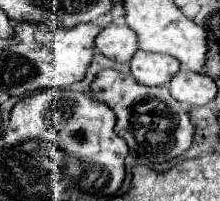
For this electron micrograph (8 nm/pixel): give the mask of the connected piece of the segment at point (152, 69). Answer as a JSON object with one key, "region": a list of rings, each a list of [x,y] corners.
{"region":[[[136,51],[130,61],[130,73],[142,85],[166,85],[180,69],[180,63],[170,55]]]}

